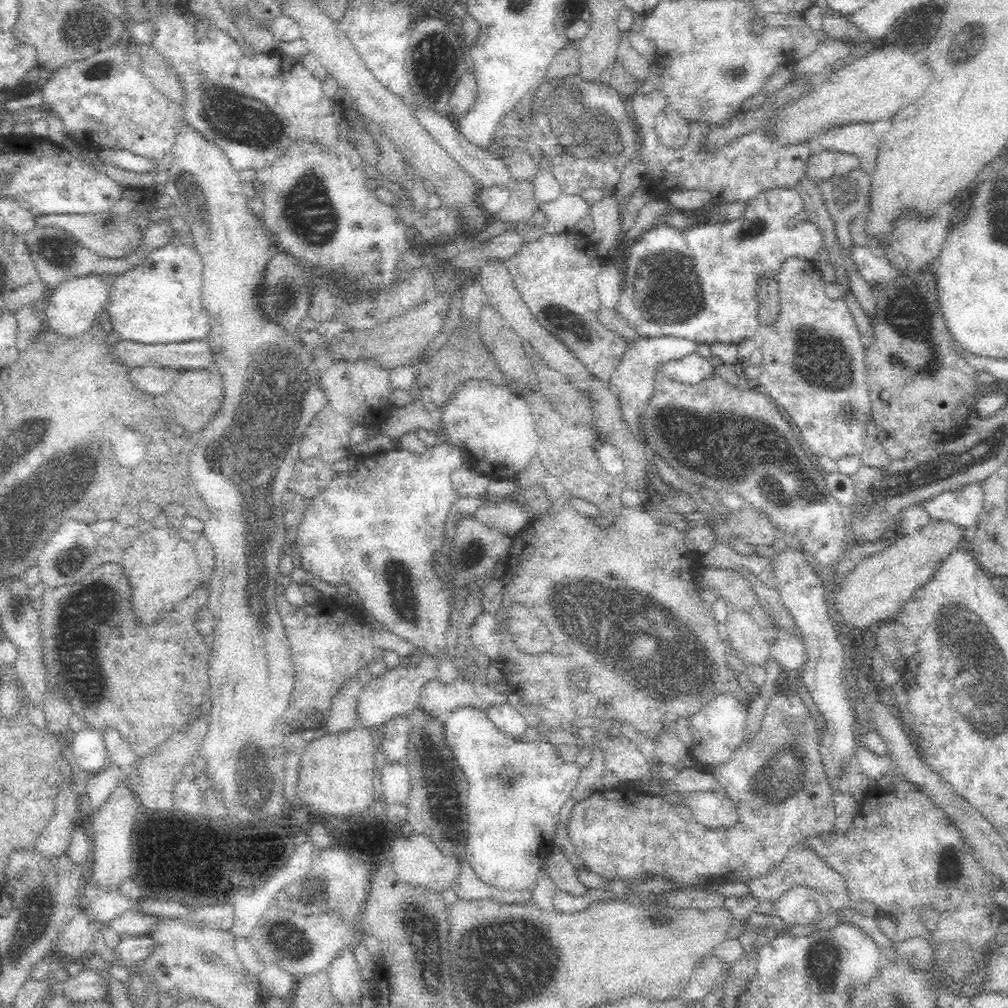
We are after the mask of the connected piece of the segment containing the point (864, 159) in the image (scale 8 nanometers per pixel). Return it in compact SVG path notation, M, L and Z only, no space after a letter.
M848 124L844 128L833 128L820 135L818 140L823 150L854 156L858 159L859 168L872 172L879 140L872 124Z

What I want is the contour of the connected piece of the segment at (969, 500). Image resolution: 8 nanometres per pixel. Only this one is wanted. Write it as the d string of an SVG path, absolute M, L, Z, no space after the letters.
M981 484L964 486L958 492L944 492L934 500L925 502L925 507L934 522L946 521L960 527L967 542L975 536L982 506Z

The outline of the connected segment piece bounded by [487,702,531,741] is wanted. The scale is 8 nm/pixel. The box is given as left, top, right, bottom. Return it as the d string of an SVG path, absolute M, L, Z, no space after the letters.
M513 702L502 706L493 706L487 710L487 715L498 730L518 741L524 740L524 734L526 734L526 730L528 730L528 726L531 723L531 719L524 718L513 707Z

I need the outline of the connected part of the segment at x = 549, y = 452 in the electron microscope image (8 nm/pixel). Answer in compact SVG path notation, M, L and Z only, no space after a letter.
M524 390L520 396L530 404L536 434L538 434L538 456L548 468L550 474L558 476L562 485L574 498L580 498L581 502L586 500L590 504L596 504L604 510L604 514L612 514L614 506L620 502L620 494L624 489L624 480L612 478L610 474L600 467L594 444L599 440L594 438L594 430L590 425L568 426L558 412L552 410L548 400L542 396L540 390Z

